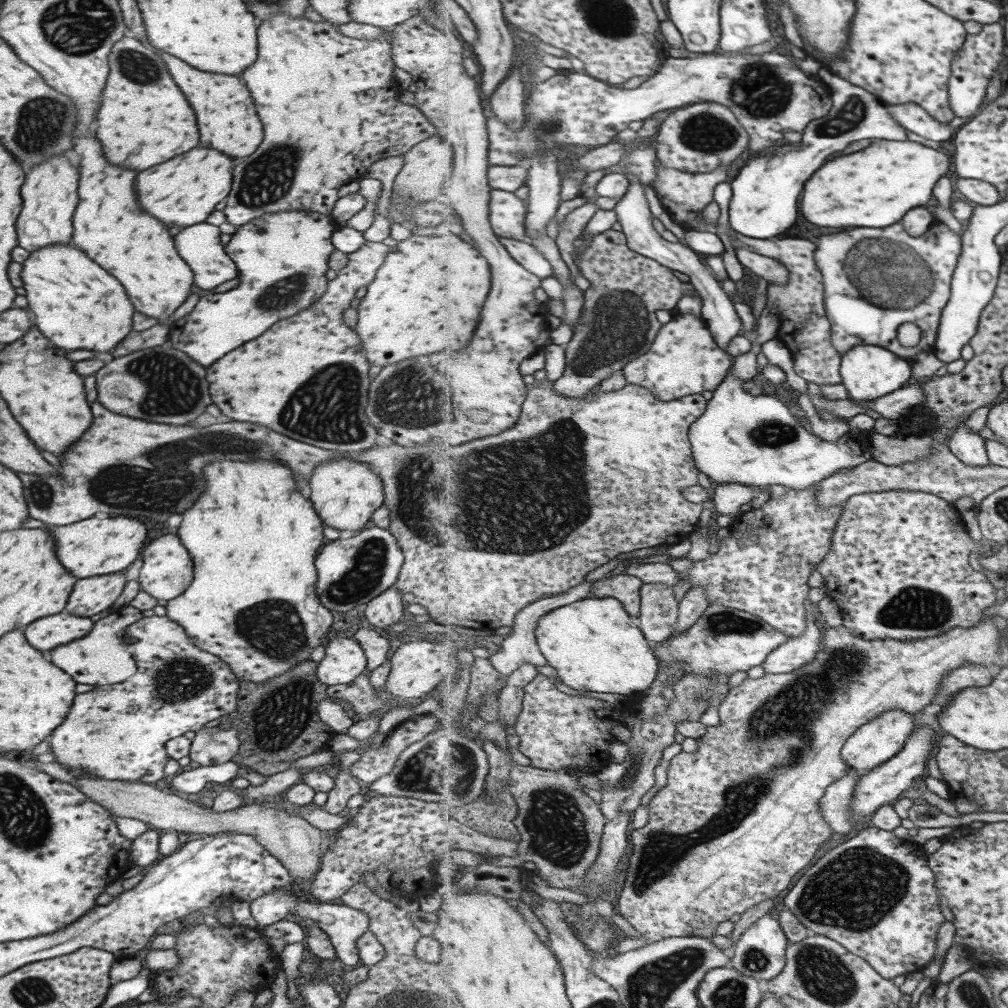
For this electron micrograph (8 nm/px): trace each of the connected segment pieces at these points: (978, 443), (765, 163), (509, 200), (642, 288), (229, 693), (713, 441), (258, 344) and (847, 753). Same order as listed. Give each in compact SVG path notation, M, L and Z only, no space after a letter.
M957 427L950 438L949 447L965 464L969 466L989 466L992 464L988 457L985 438L981 438L976 430L969 427Z
M826 65L822 66L816 77L832 91L833 108L830 114L809 124L799 146L785 143L777 153L750 158L732 181L734 195L730 202L729 223L741 235L753 239L773 239L791 228L799 216L799 196L805 182L827 162L829 154L841 152L857 140L909 140L907 129L894 119L887 103L878 95L841 78Z
M492 189L491 196L491 224L498 236L503 239L528 240L528 201L521 200L511 191L499 189Z
M618 227L606 230L593 237L589 247L575 258L581 274L591 281L591 286L585 291L586 301L582 310L581 320L573 332L571 340L565 346L567 366L563 377L556 381L555 391L569 398L581 398L595 392L603 381L611 378L617 370L625 369L627 364L643 357L651 350L656 336L662 328L658 319L658 310L674 310L685 294L694 293L691 282L681 282L672 269L652 258L629 250L625 233Z
M149 616L149 618L142 617L137 622L133 622L126 629L125 632L129 638L133 638L133 641L126 644L126 651L130 654L131 658L135 660L135 666L137 672L127 680L127 682L121 682L121 684L115 684L115 686L95 686L93 690L89 692L83 692L83 694L77 694L73 698L73 704L71 704L71 710L67 714L67 718L63 718L63 722L51 732L51 752L55 754L55 761L68 770L69 772L81 771L86 775L92 777L104 778L107 780L124 780L129 782L139 781L145 784L153 784L163 776L163 766L168 760L167 753L164 749L164 744L167 740L181 736L184 732L195 732L197 729L203 727L206 722L211 722L223 716L233 712L237 706L235 706L235 700L237 700L237 677L235 674L231 674L231 669L225 666L219 657L215 658L213 653L199 650L192 642L191 639L185 634L184 630L175 622L170 622L166 616Z
M729 374L708 401L705 415L691 426L690 441L694 461L697 462L698 469L716 486L733 483L762 489L781 485L787 489L806 490L817 486L843 468L853 469L872 458L869 447L856 440L851 433L836 442L823 439L803 425L801 420L797 420L787 408L787 403L770 395L753 396L743 388L745 382Z
M365 241L355 252L347 255L347 264L343 266L341 270L336 271L336 275L333 279L328 280L325 285L323 294L310 304L309 309L301 310L301 314L295 314L291 318L283 318L281 322L277 322L275 326L271 326L269 330L265 330L259 338L253 338L251 342L245 342L243 346L231 350L231 354L225 354L223 358L219 358L219 361L213 362L213 366L205 367L207 372L206 380L209 382L209 396L211 396L211 402L221 410L221 414L229 416L231 420L237 420L237 422L255 422L255 424L263 424L287 438L293 438L293 440L299 440L299 442L307 443L311 446L316 446L320 449L327 451L333 451L335 453L349 453L353 450L361 451L369 449L375 445L375 436L377 435L375 429L370 425L367 416L365 415L365 406L367 400L367 393L370 386L370 377L368 376L368 368L370 366L361 352L360 342L353 332L351 327L347 327L343 321L343 310L349 308L349 302L355 298L355 292L361 288L361 286L367 286L374 277L375 271L381 266L385 255L389 247L382 243L376 243L371 241Z
M888 710L875 720L864 724L848 739L841 752L841 759L846 761L849 769L855 768L863 775L877 769L878 765L890 761L904 749L913 730L917 729L916 720L917 717L904 710Z

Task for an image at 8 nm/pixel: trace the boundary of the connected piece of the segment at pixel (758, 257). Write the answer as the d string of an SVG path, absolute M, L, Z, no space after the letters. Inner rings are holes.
M743 247L735 252L744 268L750 269L758 277L765 279L768 284L784 285L789 282L790 270L787 270L782 262Z

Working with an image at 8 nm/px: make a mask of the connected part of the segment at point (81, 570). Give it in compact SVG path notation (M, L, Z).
M87 518L69 526L49 526L49 530L55 538L57 560L75 578L119 573L139 556L145 540L145 526L135 518Z

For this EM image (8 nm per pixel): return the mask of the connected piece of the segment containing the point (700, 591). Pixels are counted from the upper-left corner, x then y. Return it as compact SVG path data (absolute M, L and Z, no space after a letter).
M693 587L680 600L680 617L673 637L687 632L709 608L708 592L703 587Z

